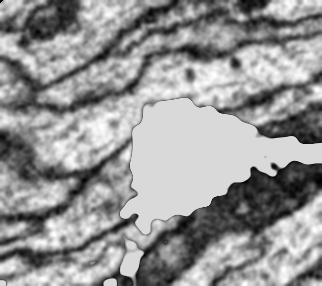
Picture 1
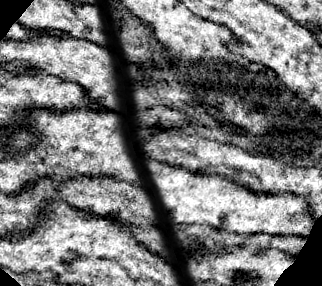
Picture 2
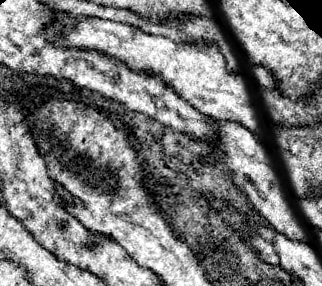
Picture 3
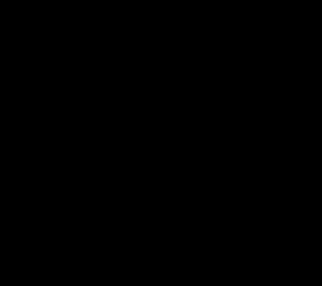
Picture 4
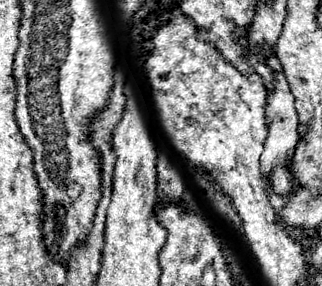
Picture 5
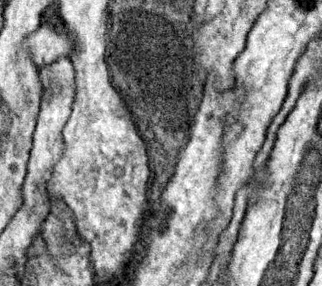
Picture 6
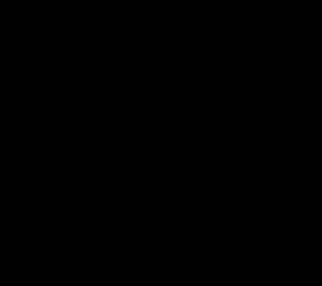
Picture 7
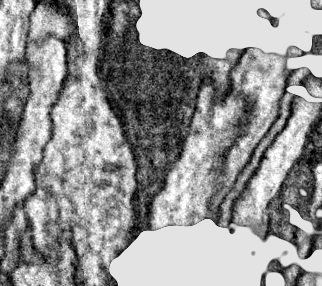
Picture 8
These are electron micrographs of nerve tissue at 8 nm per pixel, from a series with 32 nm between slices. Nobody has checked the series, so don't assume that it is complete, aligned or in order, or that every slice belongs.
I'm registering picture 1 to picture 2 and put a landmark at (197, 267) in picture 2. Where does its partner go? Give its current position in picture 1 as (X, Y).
(212, 18)

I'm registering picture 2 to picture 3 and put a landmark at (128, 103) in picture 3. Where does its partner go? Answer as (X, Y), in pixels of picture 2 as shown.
(225, 147)

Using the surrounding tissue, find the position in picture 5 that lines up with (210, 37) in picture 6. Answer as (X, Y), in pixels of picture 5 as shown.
(198, 253)

